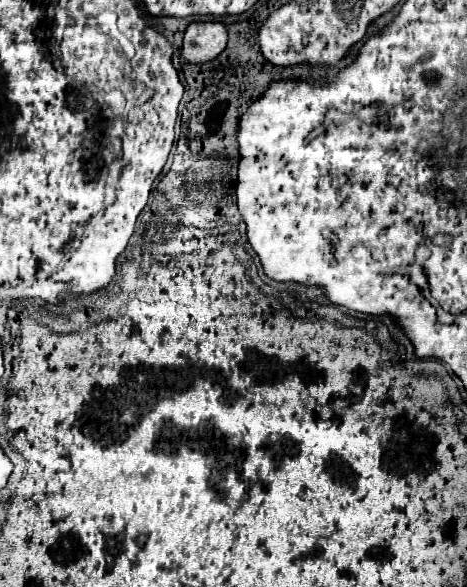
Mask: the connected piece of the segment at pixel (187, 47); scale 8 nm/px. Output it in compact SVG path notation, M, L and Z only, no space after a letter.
M191 23L183 37L181 61L203 65L219 57L227 45L227 27L223 23Z

